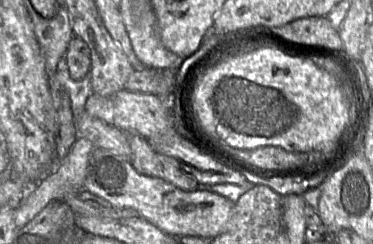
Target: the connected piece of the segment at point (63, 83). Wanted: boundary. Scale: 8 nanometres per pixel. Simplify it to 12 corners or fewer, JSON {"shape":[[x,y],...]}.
{"shape":[[62,58],[54,78],[69,96],[75,125],[93,93],[90,73],[73,80]]}

